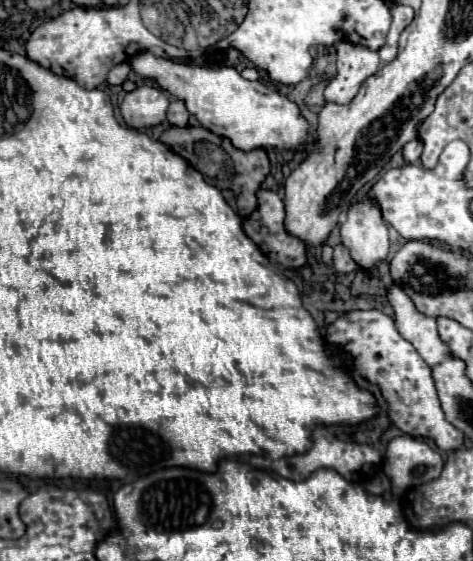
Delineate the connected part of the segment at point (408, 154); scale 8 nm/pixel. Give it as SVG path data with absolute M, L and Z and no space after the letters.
M418 139L406 143L402 149L402 157L406 163L416 163L420 159L420 153L422 153L422 143Z

